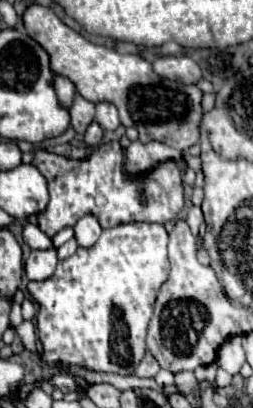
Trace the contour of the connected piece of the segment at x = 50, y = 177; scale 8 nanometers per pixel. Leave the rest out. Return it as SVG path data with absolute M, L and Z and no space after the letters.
M120 142L102 144L90 156L78 160L42 148L34 150L32 164L48 182L50 202L36 214L38 226L52 238L66 226L74 226L82 216L92 214L102 228L114 228L126 222L156 222L166 224L176 218L184 206L184 188L178 166L168 160L150 174L130 176L124 170L124 150Z

